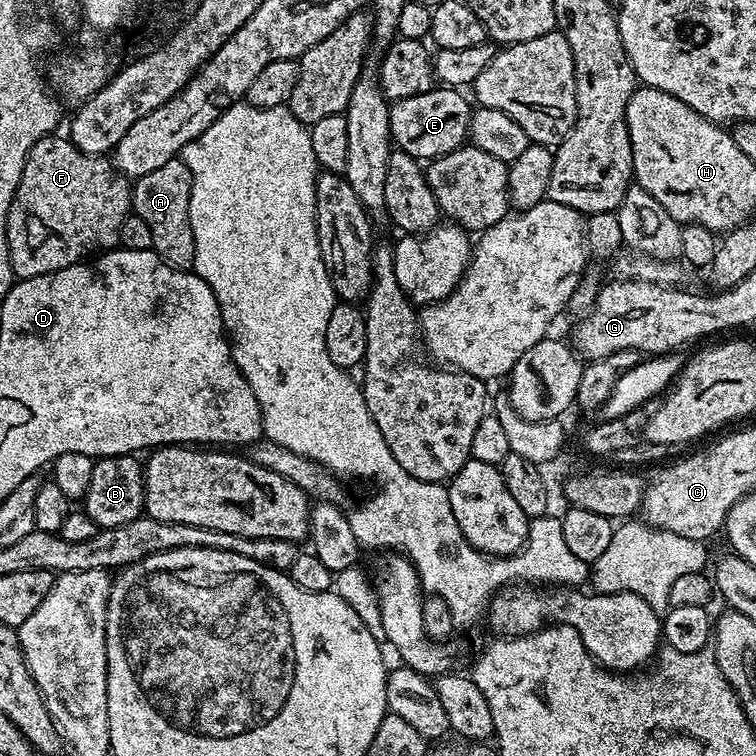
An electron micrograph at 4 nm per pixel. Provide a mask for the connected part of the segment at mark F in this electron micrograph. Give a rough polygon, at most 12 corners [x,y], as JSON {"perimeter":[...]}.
{"perimeter":[[53,134],[8,211],[22,280],[117,247],[129,177]]}

